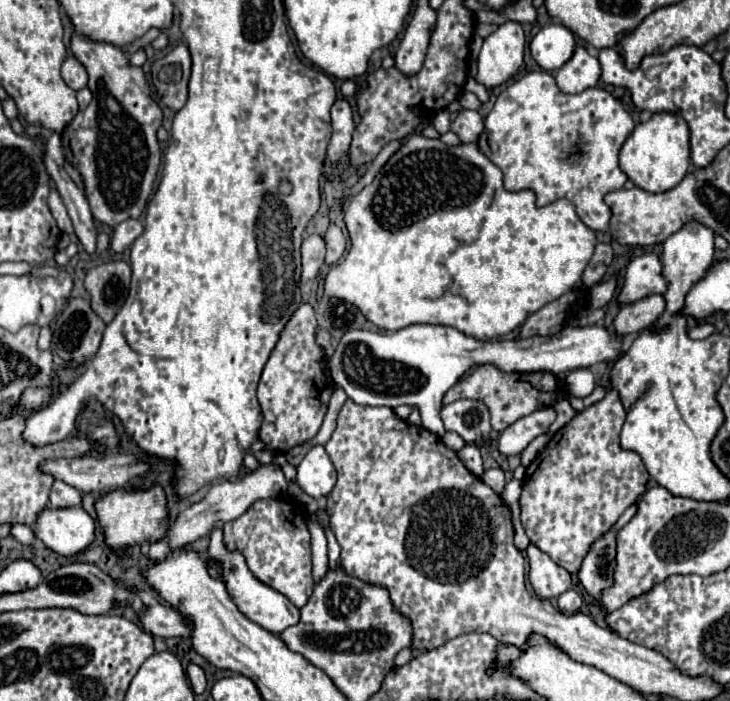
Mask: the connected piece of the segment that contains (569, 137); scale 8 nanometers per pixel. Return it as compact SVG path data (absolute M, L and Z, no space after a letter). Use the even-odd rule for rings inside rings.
M537 70L521 76L499 94L493 110L485 118L485 128L477 146L495 166L501 168L505 190L531 190L537 198L537 206L547 206L555 200L567 198L575 204L579 218L591 230L607 232L613 212L605 204L605 194L621 190L627 182L625 172L619 168L619 150L633 126L635 122L631 114L607 90L589 88L581 94L565 94L557 88L555 78L549 72Z

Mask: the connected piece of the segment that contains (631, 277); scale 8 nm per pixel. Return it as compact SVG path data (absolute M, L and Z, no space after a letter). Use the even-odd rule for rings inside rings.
M643 254L627 266L627 276L623 276L623 286L617 296L617 304L633 304L651 294L663 294L667 282L661 276L661 260L655 254Z

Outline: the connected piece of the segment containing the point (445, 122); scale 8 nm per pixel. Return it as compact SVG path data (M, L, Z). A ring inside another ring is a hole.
M443 110L443 112L437 112L433 118L431 118L431 124L437 132L445 134L449 130L449 110Z

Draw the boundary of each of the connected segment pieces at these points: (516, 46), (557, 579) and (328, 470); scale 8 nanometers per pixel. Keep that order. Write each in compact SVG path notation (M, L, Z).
M519 22L501 24L491 36L485 38L479 54L479 72L475 80L485 88L495 88L509 80L523 64L525 34Z
M535 546L527 548L529 556L529 582L539 598L557 598L571 588L571 574L557 566L547 554Z
M315 446L307 452L297 466L297 484L309 496L327 496L337 480L335 466L323 446Z

